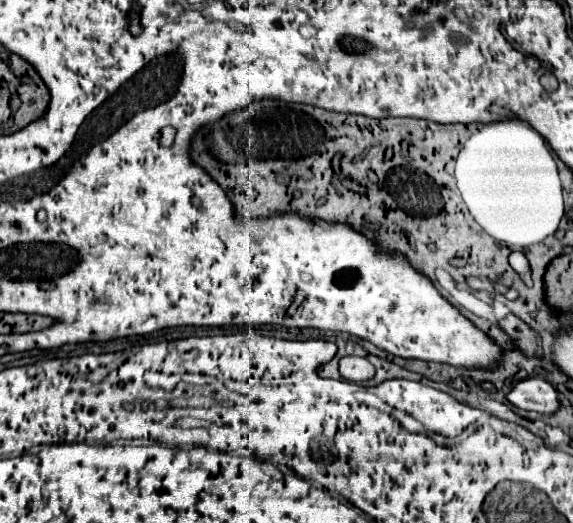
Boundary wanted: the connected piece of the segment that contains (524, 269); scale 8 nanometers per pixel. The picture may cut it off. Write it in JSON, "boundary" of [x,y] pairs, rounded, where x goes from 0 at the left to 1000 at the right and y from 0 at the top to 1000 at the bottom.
{"boundary":[[[897,482],[887,491],[888,505],[904,520],[904,524],[921,524],[925,520],[925,509],[921,509],[921,497],[911,482]]]}

